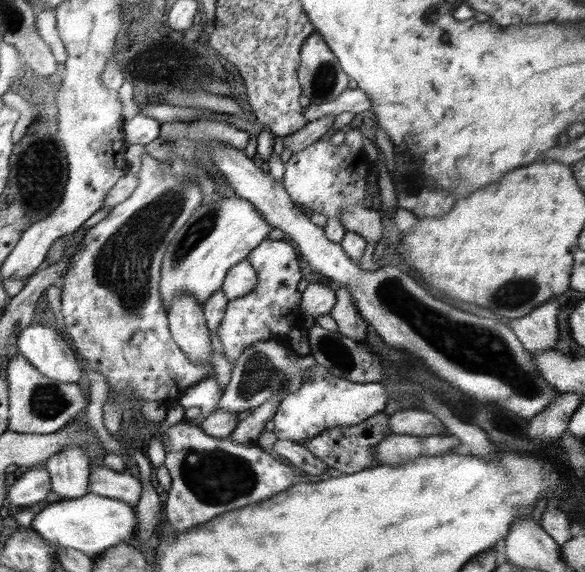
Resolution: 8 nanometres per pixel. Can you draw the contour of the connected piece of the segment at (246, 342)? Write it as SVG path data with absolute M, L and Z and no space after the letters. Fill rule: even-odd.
M262 240L247 256L246 259L257 271L255 288L239 298L227 303L225 316L217 329L217 336L225 358L232 362L243 354L245 348L258 341L271 341L277 336L288 336L291 329L302 329L299 321L302 294L297 291L297 284L302 279L301 265L304 265L301 256L288 240Z

